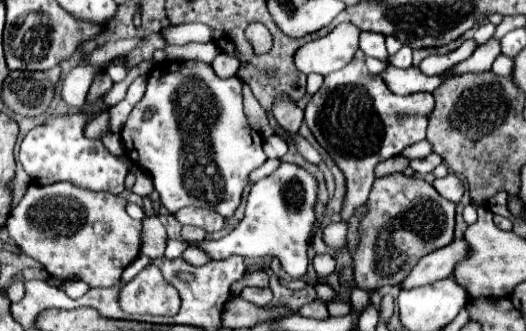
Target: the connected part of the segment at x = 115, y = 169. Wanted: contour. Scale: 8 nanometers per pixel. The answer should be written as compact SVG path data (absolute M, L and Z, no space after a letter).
M84 112L60 116L54 118L52 124L42 124L24 136L18 158L32 184L46 186L54 182L70 182L78 188L110 194L120 194L124 190L124 178L130 172L132 162L110 154L100 140L88 140L84 136L84 126L88 120L90 116Z

